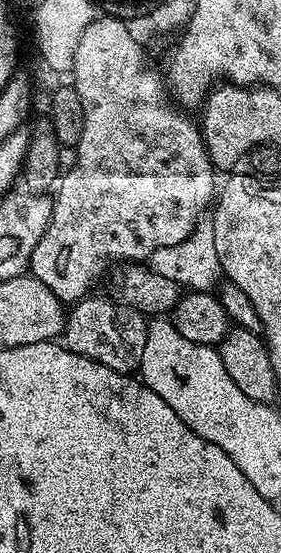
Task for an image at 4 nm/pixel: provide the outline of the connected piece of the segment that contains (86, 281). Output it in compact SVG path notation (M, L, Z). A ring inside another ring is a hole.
M94 17L90 24L83 31L76 46L73 68L71 70L71 85L79 93L79 101L83 101L83 137L77 143L75 154L77 154L77 164L73 168L66 170L60 176L59 182L55 187L55 198L53 199L53 216L43 233L39 237L39 245L31 253L29 271L55 297L59 297L62 303L72 305L78 299L86 298L93 287L93 282L101 275L101 270L108 265L112 259L125 259L121 261L145 261L149 255L164 246L177 245L188 238L190 233L195 230L197 222L206 214L207 208L214 202L215 187L213 191L213 175L215 168L209 154L205 148L205 141L201 137L201 128L196 122L188 119L186 112L178 108L176 102L171 98L167 90L166 80L145 60L146 48L137 43L134 38L127 33L125 20L114 19L112 17Z

